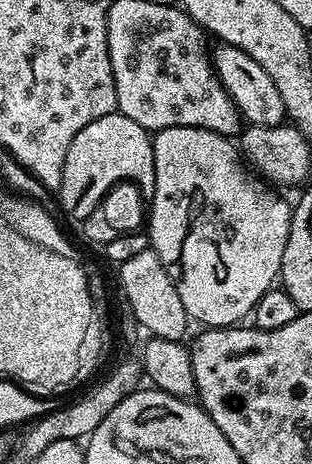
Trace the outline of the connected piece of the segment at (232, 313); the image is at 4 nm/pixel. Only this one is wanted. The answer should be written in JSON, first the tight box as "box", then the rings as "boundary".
{"box":[148,127,291,329],"boundary":[[[169,127],[157,132],[153,136],[154,164],[156,165],[156,181],[154,182],[154,204],[148,216],[148,243],[160,257],[162,264],[166,266],[169,275],[176,276],[180,301],[184,301],[184,309],[195,324],[203,323],[206,329],[216,327],[232,327],[243,322],[242,319],[251,314],[255,305],[275,286],[276,280],[282,274],[282,262],[284,261],[284,245],[288,245],[288,233],[290,232],[291,204],[281,199],[279,192],[271,184],[263,181],[253,170],[248,169],[239,148],[233,138],[214,133],[208,129],[199,127]]]}

